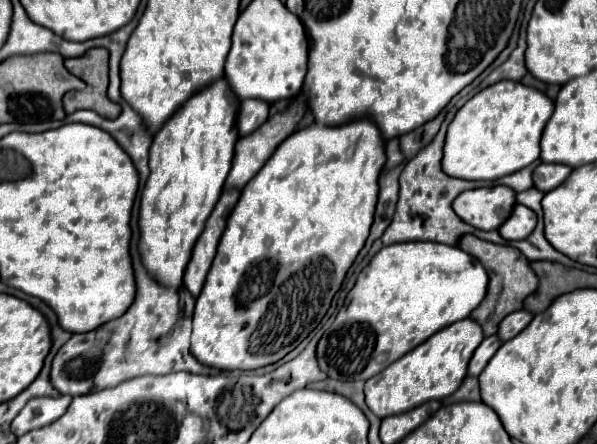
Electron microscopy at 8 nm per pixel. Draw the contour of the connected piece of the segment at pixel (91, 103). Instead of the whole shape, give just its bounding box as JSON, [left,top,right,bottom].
[64,47,120,119]

